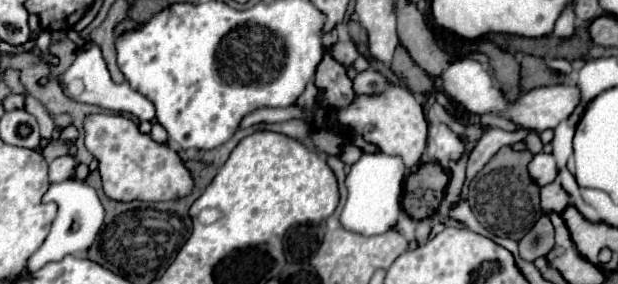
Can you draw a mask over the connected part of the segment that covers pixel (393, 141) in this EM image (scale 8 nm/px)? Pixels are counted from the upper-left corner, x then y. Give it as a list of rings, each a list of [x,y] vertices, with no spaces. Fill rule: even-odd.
[[[393,85],[383,95],[375,95],[371,99],[367,99],[367,95],[357,95],[355,103],[337,113],[337,121],[345,127],[353,127],[357,133],[367,133],[367,141],[375,143],[387,155],[401,157],[407,169],[419,165],[427,145],[427,119],[423,103],[403,85]]]

